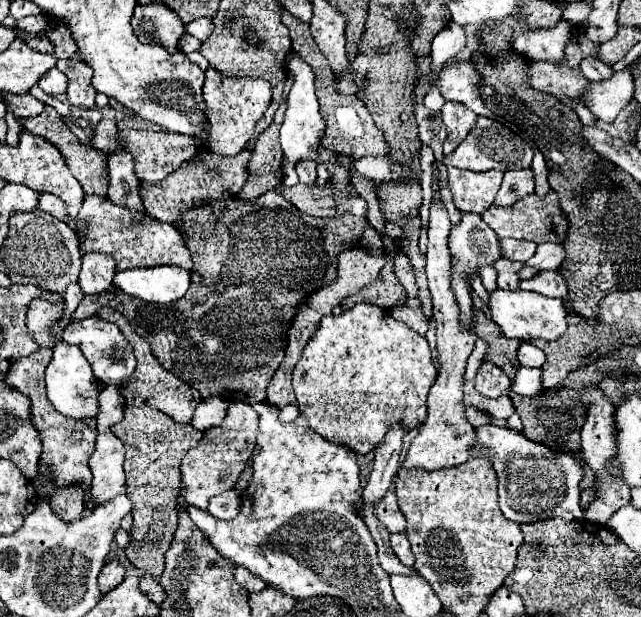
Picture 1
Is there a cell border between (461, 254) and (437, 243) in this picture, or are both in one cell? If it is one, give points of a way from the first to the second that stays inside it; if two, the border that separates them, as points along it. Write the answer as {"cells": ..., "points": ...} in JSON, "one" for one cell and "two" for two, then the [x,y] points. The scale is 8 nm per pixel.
{"cells":"two","points":[[453,226],[448,237],[448,249],[451,257],[451,290],[455,295],[457,304],[459,304],[460,327],[463,330],[473,330]]}

